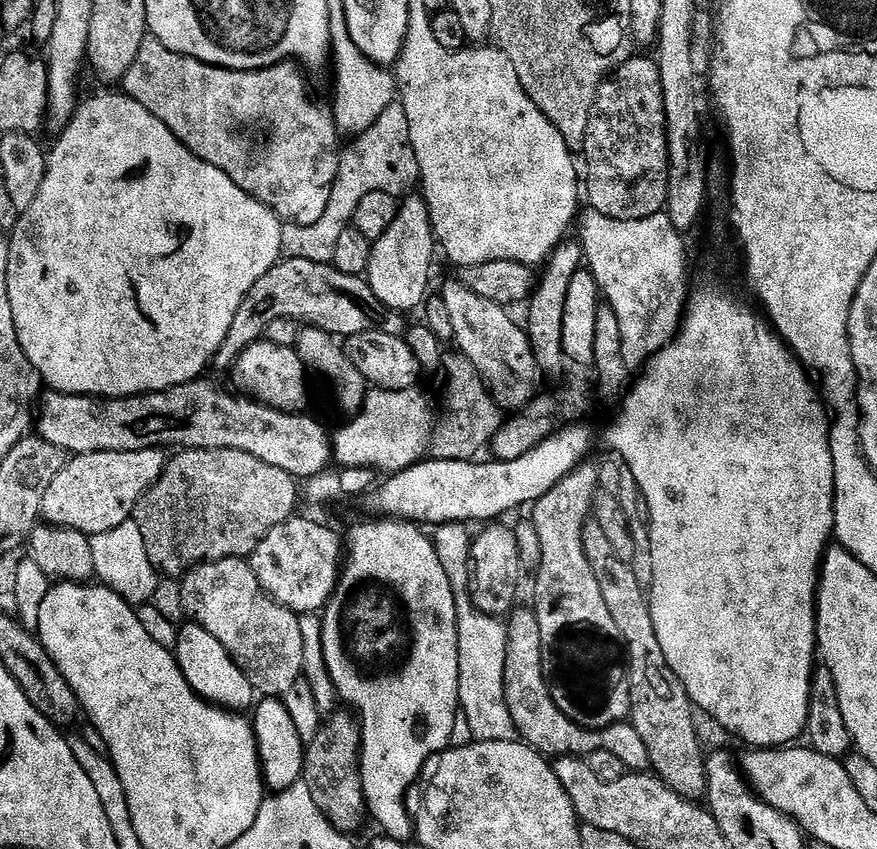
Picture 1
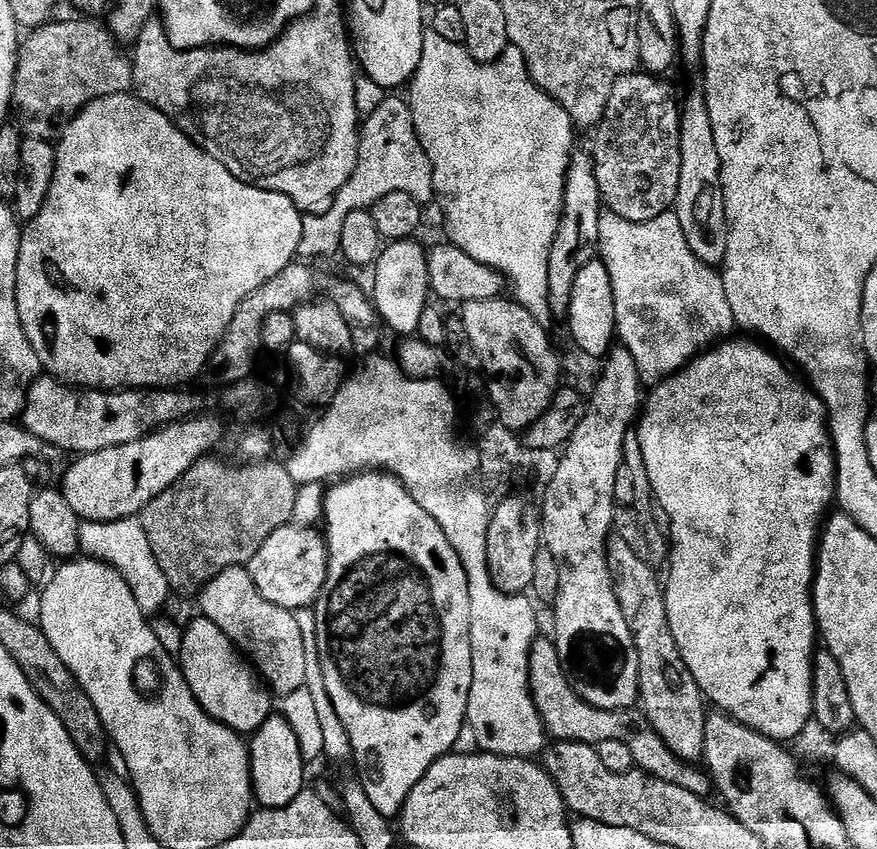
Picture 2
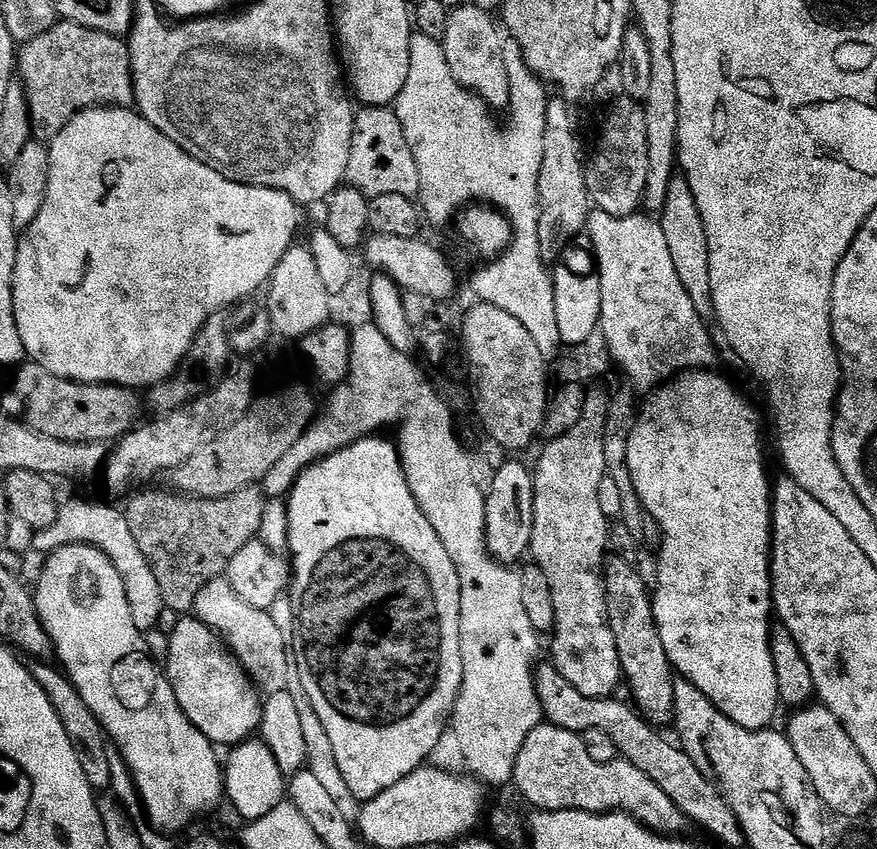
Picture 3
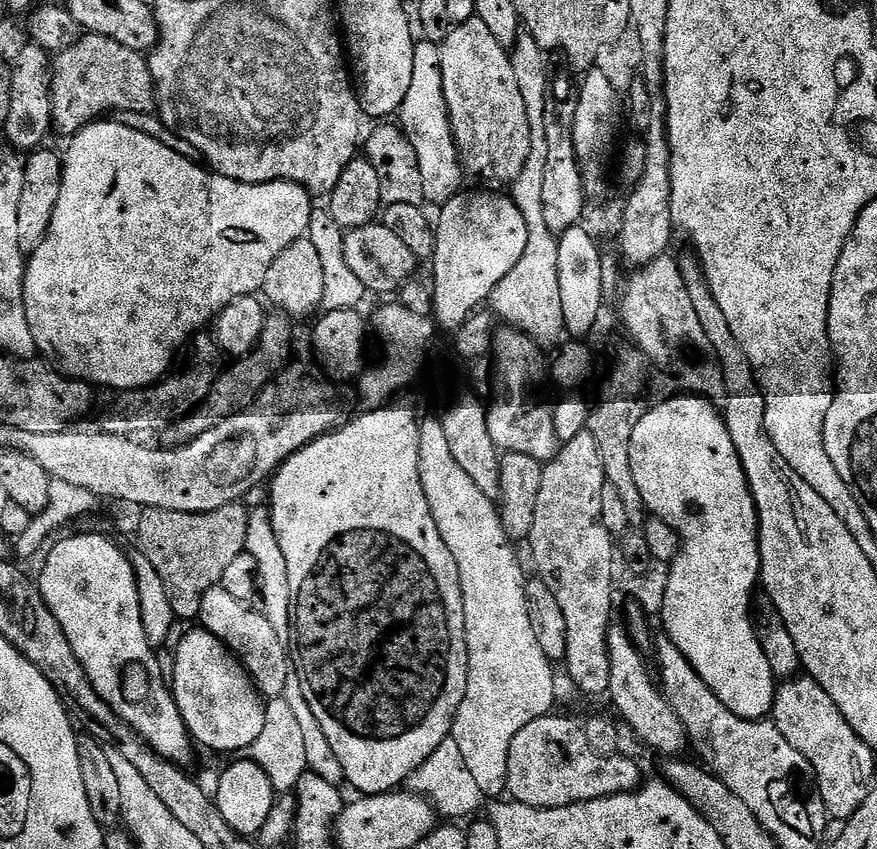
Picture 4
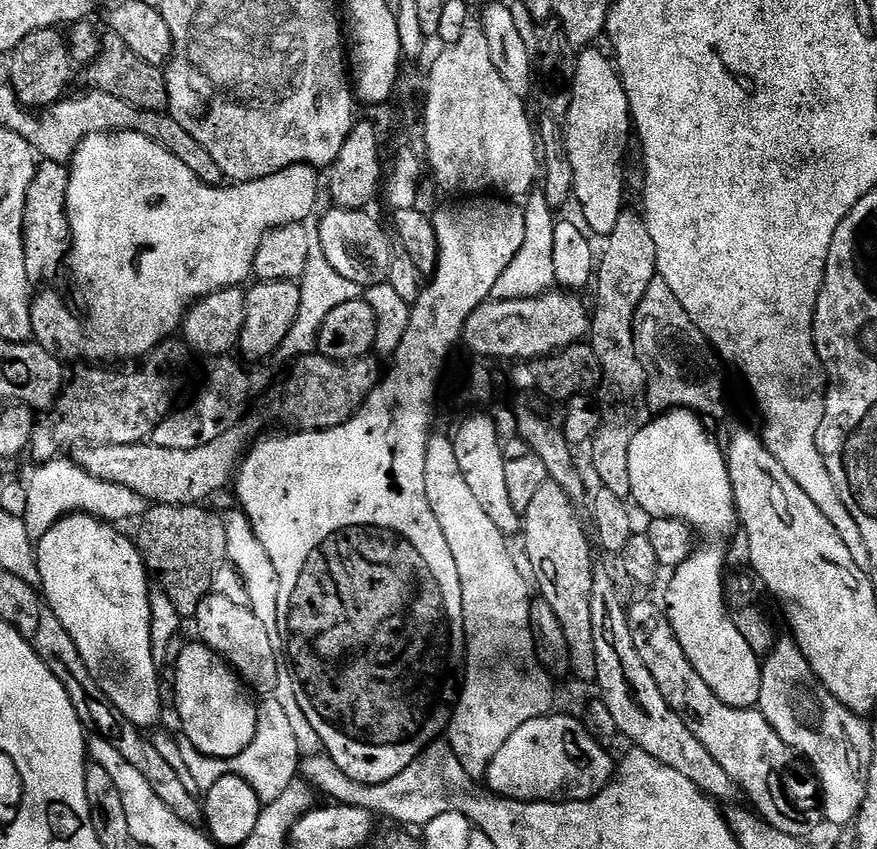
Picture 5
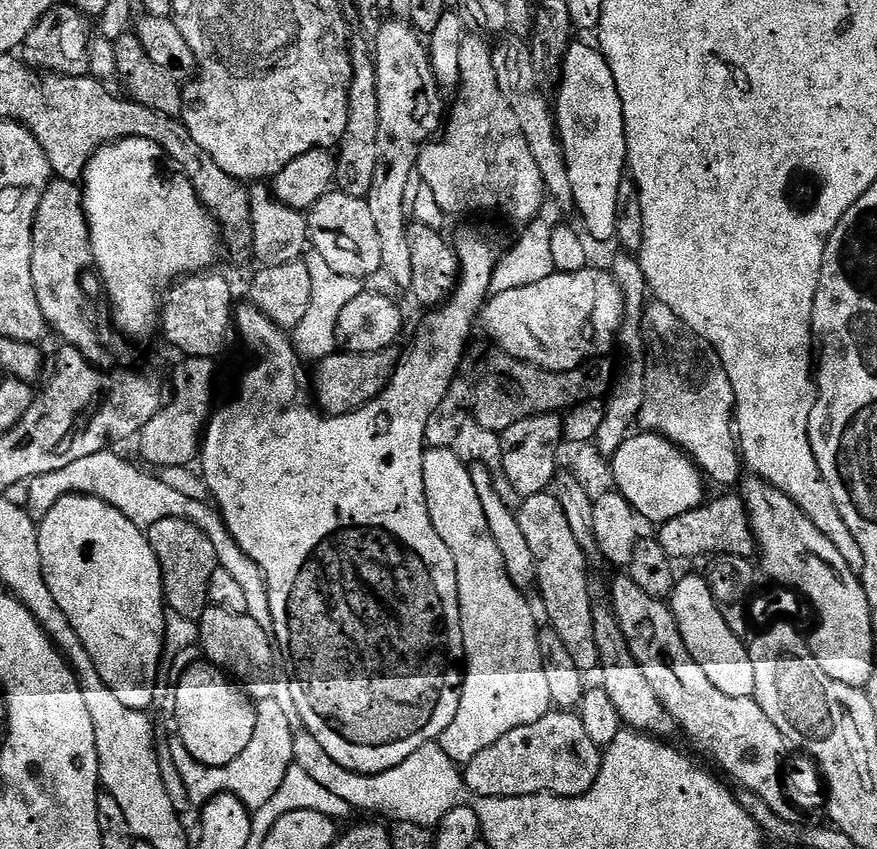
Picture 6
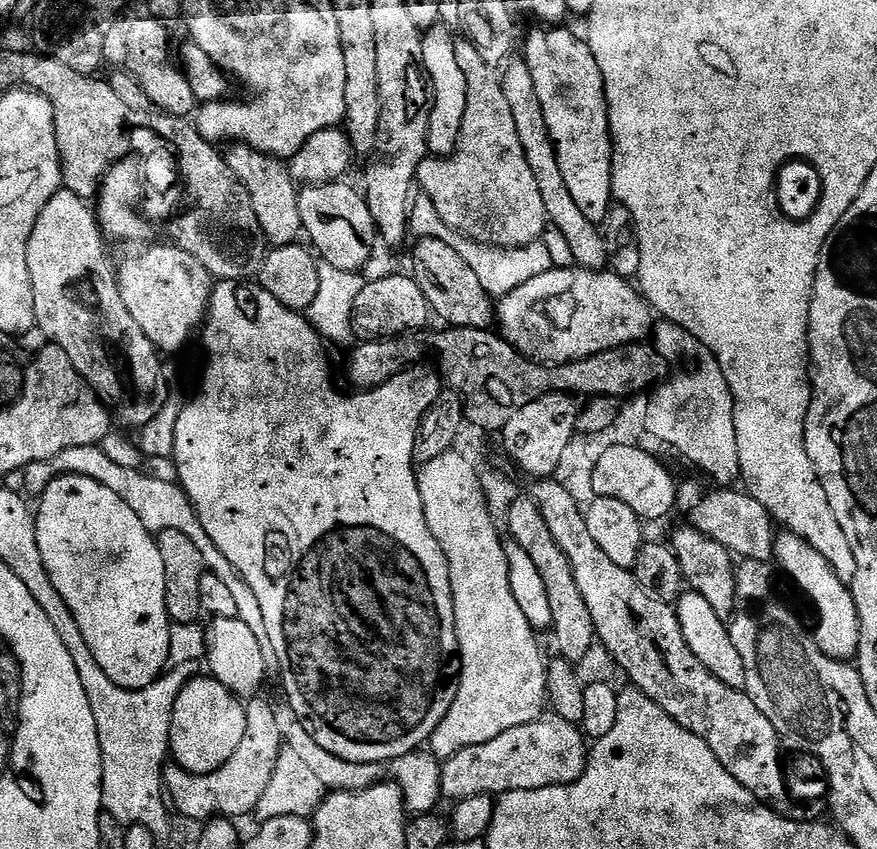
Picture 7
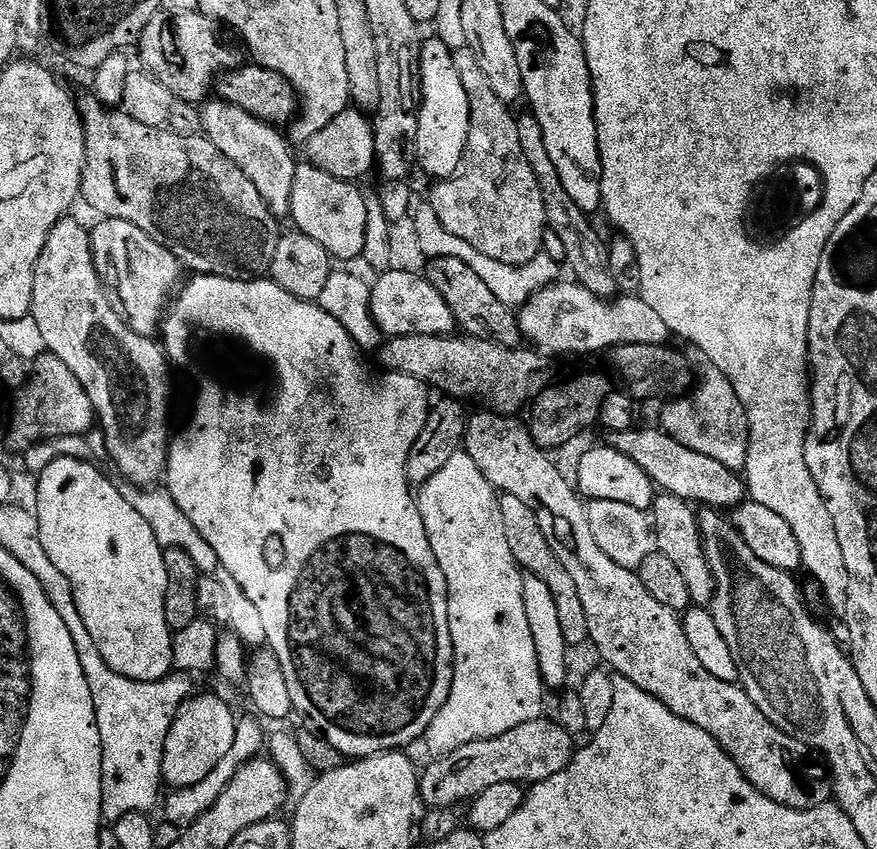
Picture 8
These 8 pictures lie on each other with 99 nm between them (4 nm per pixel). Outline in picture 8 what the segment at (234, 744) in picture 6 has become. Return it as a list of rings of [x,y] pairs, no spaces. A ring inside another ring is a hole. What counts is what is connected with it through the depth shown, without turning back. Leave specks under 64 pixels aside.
[[[200,694],[193,695],[191,698],[187,699],[185,703],[178,710],[177,717],[174,718],[173,725],[170,726],[169,736],[166,738],[164,743],[164,757],[160,763],[160,775],[162,777],[163,783],[165,785],[170,785],[173,789],[190,787],[192,784],[200,783],[207,775],[212,774],[215,768],[222,762],[223,759],[229,754],[231,747],[234,746],[236,740],[236,725],[238,721],[237,714],[232,713],[232,708],[224,700],[219,700],[216,696],[200,696]]]

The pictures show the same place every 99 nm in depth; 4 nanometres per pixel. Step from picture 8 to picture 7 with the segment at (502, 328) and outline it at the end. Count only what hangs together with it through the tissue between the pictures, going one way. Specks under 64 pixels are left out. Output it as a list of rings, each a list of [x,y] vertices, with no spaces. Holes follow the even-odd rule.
[[[430,236],[422,239],[412,252],[412,262],[414,270],[412,270],[416,284],[422,290],[423,296],[427,300],[429,311],[436,315],[444,322],[447,327],[470,328],[470,329],[491,329],[496,322],[496,304],[493,297],[486,294],[486,290],[479,281],[462,256],[454,250],[451,241],[444,241],[440,238]]]

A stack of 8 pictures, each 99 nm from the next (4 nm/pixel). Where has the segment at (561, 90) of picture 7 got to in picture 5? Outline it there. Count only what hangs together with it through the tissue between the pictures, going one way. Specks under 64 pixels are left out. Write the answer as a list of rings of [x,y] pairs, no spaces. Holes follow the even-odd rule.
[[[596,46],[585,47],[581,52],[584,53],[574,60],[572,97],[564,126],[564,141],[574,170],[574,204],[576,200],[587,231],[593,237],[607,238],[614,226],[618,226],[618,218],[626,208],[623,166],[628,157],[628,140],[634,129],[624,83],[615,63],[609,57],[607,60]]]

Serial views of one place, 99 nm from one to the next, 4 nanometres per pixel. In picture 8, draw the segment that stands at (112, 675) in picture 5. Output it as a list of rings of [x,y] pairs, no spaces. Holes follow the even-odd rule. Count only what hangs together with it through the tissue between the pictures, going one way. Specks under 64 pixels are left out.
[[[58,458],[54,462],[50,462],[50,466],[46,466],[44,472],[39,473],[38,480],[40,480],[40,485],[36,488],[36,508],[34,507],[34,515],[40,527],[42,550],[46,550],[46,554],[50,554],[50,562],[54,562],[54,566],[57,570],[70,582],[72,593],[74,594],[76,605],[78,606],[78,614],[82,618],[82,622],[86,622],[86,630],[90,630],[90,638],[94,638],[94,642],[98,646],[98,650],[102,654],[106,666],[110,666],[110,670],[114,670],[119,676],[125,676],[126,678],[137,680],[143,684],[153,684],[159,680],[166,679],[169,673],[173,671],[172,639],[174,633],[166,622],[168,575],[166,574],[164,549],[160,547],[154,530],[150,530],[146,518],[142,518],[142,514],[138,514],[138,510],[134,510],[134,506],[130,506],[130,502],[124,497],[123,491],[121,491],[119,487],[116,489],[115,486],[92,465],[92,462],[88,460]]]

